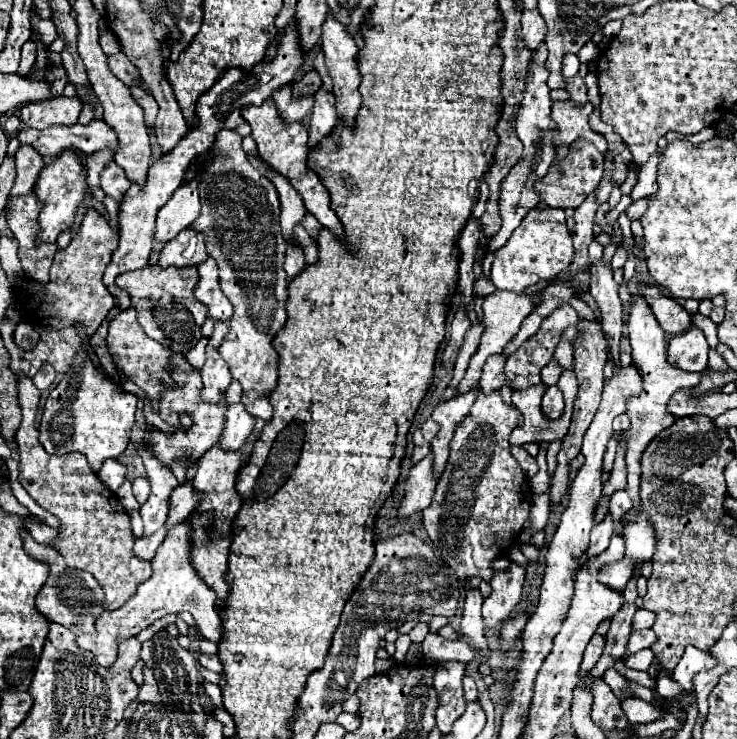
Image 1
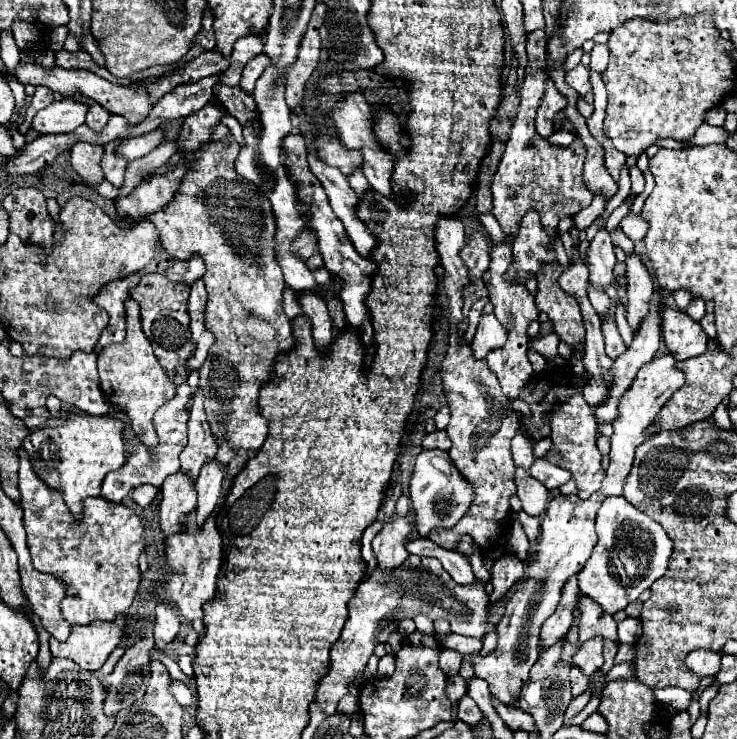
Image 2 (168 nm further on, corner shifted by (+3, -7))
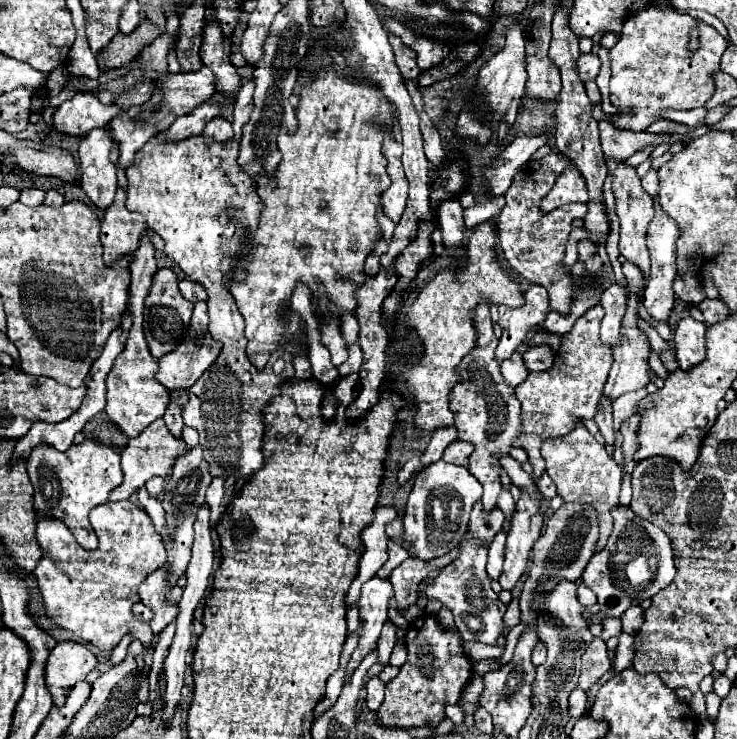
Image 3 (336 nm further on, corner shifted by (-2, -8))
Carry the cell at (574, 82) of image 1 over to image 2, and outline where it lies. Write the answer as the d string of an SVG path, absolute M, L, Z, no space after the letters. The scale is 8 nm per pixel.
M578 64L576 68L572 68L568 74L566 74L566 84L572 86L580 96L584 96L588 90L590 90L590 68Z

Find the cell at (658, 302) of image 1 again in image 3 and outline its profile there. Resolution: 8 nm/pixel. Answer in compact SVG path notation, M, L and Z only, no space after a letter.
M683 317L677 323L673 343L681 369L689 369L701 363L705 359L705 325L691 317Z

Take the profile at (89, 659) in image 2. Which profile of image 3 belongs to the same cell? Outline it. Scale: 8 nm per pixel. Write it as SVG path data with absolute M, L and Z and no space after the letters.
M59 641L51 651L45 667L45 681L55 705L65 703L67 689L83 681L89 671L97 667L97 657L77 641Z

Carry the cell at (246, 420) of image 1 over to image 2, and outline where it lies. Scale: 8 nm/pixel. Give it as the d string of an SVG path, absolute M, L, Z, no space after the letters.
M210 460L204 464L200 470L200 476L196 480L196 494L198 494L198 510L196 510L196 524L198 528L204 526L208 516L214 512L220 496L220 486L222 486L224 472L220 470L216 460Z

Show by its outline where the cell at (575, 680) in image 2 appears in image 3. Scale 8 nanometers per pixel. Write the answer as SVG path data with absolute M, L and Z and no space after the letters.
M573 689L573 693L569 695L569 715L571 717L579 717L579 715L583 715L583 711L585 711L585 701L587 699L587 693L583 691L583 689Z

